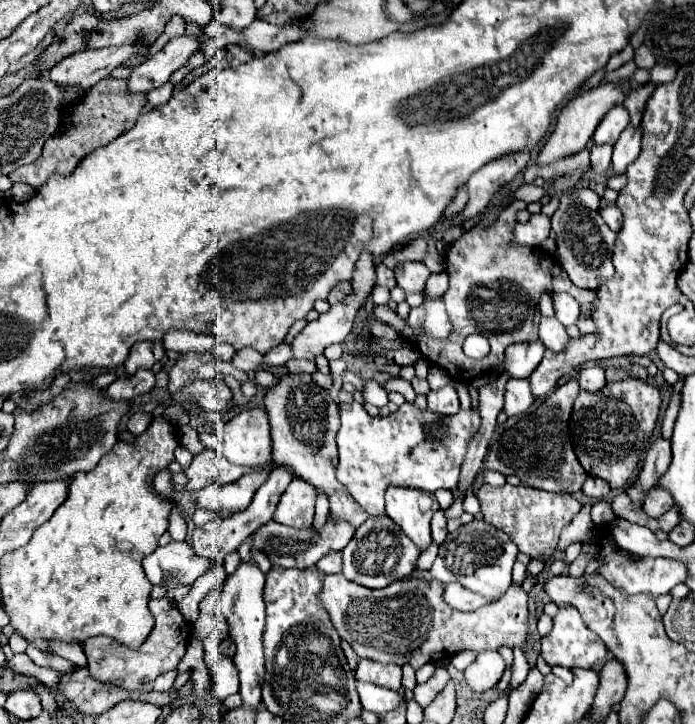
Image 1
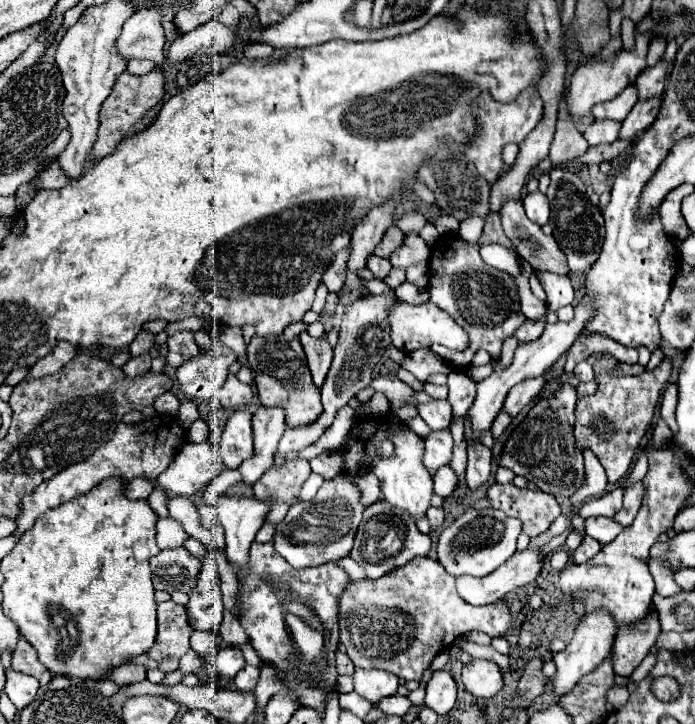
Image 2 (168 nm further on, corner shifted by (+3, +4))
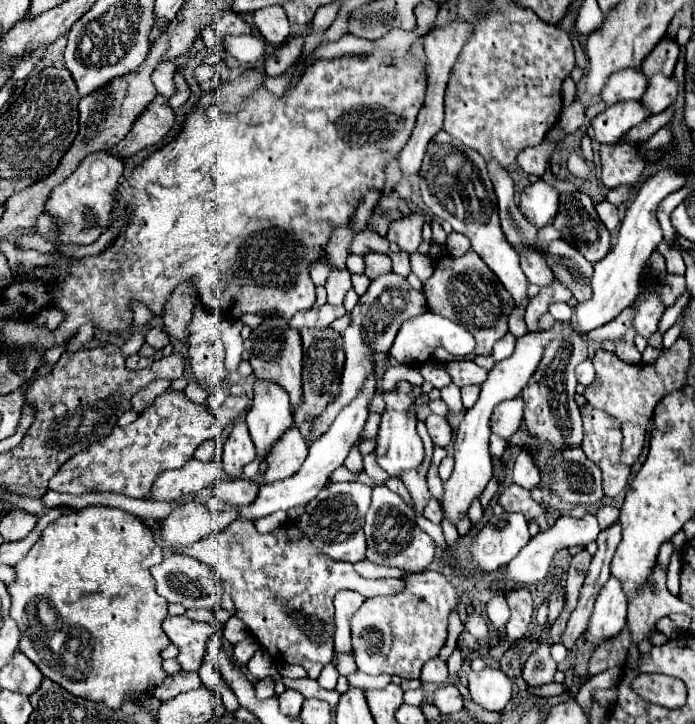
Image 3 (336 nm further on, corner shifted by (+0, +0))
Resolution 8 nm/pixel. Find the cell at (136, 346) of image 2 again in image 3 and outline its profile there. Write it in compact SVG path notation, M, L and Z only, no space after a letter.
M153 326L153 328L147 332L145 342L147 342L149 346L153 346L153 348L165 348L165 346L169 344L169 334L167 334L163 328Z

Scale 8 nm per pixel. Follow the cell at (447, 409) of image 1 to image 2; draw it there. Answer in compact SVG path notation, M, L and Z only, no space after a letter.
M430 400L426 404L418 404L418 412L432 430L448 428L452 422L452 406L448 400Z

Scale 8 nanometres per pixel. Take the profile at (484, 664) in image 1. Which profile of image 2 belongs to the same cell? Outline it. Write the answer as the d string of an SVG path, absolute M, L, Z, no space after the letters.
M472 660L462 668L462 680L468 692L478 698L492 698L502 688L502 672L496 662Z

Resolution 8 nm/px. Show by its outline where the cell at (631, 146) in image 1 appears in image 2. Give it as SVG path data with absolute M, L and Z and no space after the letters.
M660 98L638 102L632 108L632 112L624 118L618 138L620 140L634 140L634 138L638 138L652 124L652 120L656 120L656 112L658 110L660 110Z

